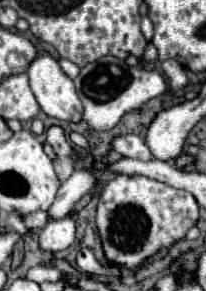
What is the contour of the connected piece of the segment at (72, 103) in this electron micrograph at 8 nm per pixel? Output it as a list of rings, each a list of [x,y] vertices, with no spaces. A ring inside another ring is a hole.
[[[51,54],[35,58],[27,70],[29,86],[41,110],[61,122],[81,122],[83,106],[75,92],[73,80],[61,70]]]

